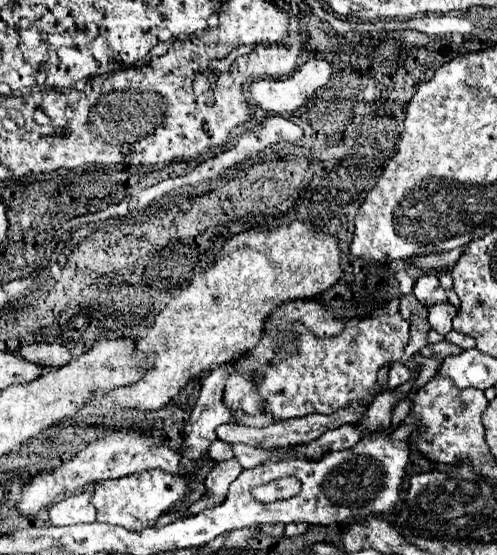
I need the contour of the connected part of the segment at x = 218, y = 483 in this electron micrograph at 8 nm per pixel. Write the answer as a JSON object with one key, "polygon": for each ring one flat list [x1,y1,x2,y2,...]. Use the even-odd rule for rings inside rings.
{"polygon":[[232,458,232,460,226,460,226,462,218,462,218,464,206,474,206,480,204,480,210,498,208,498,208,500,206,500,206,498,198,500,198,502,184,514,185,518,186,516,190,516,190,514,196,514,196,512,204,510,204,508,210,508,210,506,214,506,214,504,220,504,220,500,224,500,224,496,226,496,226,492,228,492,228,486,236,480,236,476,240,474,240,470,242,470,242,466,240,466,234,458]]}

